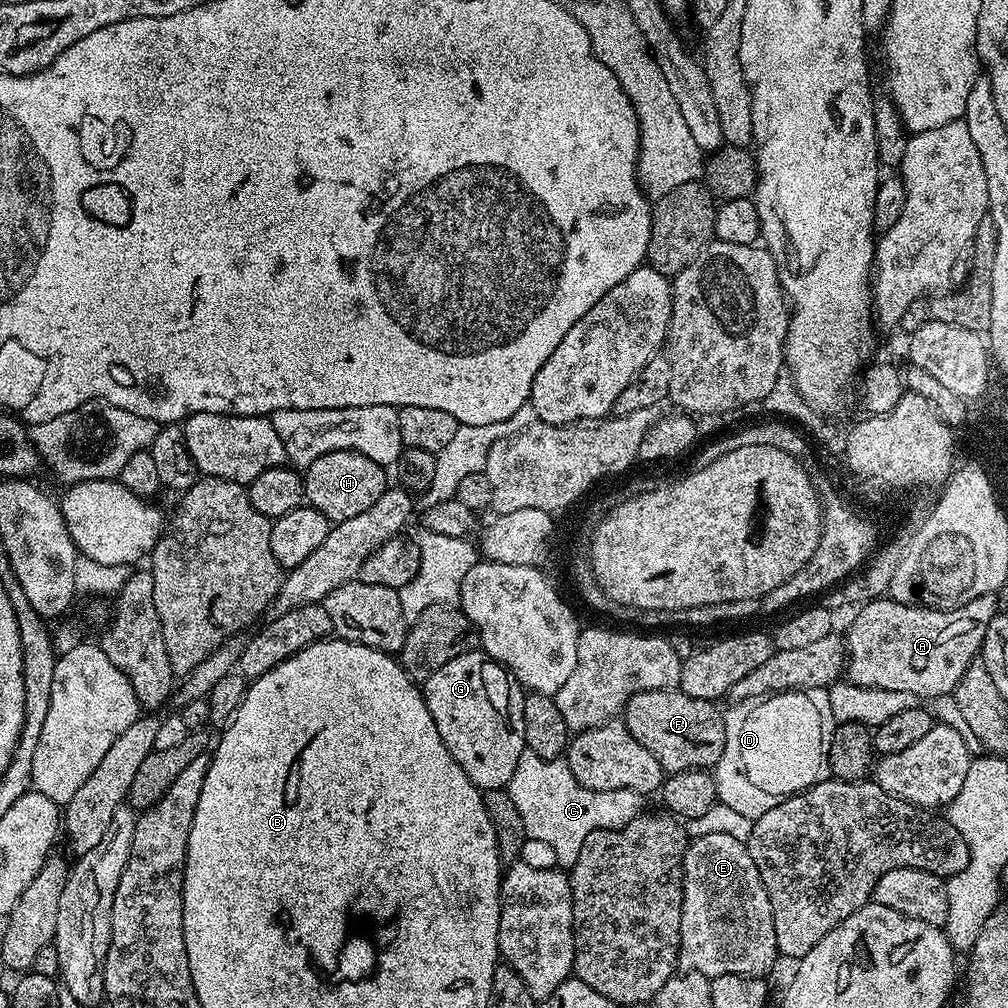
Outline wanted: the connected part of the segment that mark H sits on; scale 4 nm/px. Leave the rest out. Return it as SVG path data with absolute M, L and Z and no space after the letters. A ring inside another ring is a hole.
M357 452L322 454L308 468L303 469L304 498L330 522L354 517L369 509L390 487L385 465L374 462Z

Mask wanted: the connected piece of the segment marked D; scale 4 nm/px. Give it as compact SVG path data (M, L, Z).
M824 690L774 692L771 696L736 702L731 706L733 708L729 712L723 713L726 746L714 769L716 798L734 815L751 822L766 814L766 810L774 810L774 806L798 792L806 791L821 779L820 771L828 768L828 743L832 741L834 724L828 693Z

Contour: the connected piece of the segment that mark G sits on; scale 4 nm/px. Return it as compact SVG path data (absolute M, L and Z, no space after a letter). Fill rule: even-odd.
M473 650L458 658L450 658L446 666L434 670L430 678L423 681L424 701L430 710L430 718L434 718L434 726L438 726L438 734L442 734L442 742L446 750L462 766L466 778L476 788L507 789L511 775L517 769L518 760L526 747L524 742L524 697L525 689L517 686L508 669L493 660L483 650Z

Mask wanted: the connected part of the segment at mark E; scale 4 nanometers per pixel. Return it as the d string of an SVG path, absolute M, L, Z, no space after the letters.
M704 832L701 836L693 835L688 842L688 849L682 862L682 930L680 931L680 959L679 967L685 972L697 972L709 978L722 974L738 974L739 976L767 977L767 972L778 961L776 939L774 938L774 918L770 898L766 894L766 886L758 874L758 866L754 866L754 858L750 858L748 845L743 839L731 836L728 832Z

